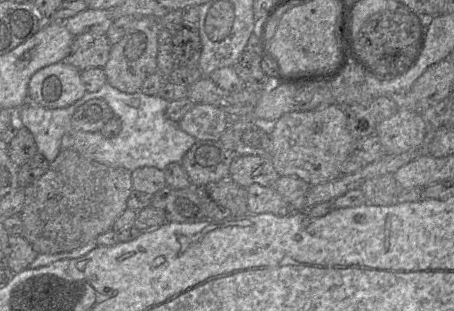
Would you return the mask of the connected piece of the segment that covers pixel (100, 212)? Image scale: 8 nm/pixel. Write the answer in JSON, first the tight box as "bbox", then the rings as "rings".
{"bbox":[20,148,133,254],"rings":[[[63,148],[49,163],[46,172],[23,188],[24,204],[20,212],[22,236],[37,254],[71,252],[112,230],[116,219],[127,209],[127,200],[133,190],[131,172],[125,168],[103,165],[89,160],[72,148]]]}

